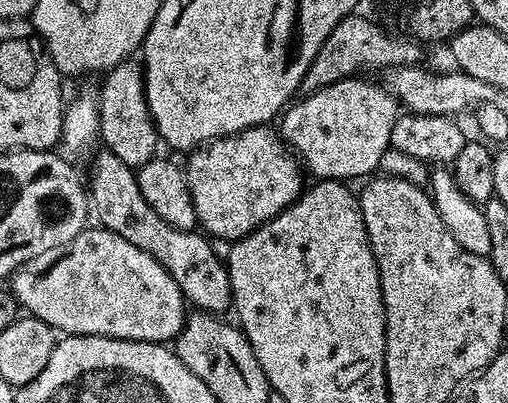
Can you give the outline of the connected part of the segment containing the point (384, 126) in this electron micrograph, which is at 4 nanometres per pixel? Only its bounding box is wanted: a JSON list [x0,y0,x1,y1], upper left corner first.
[281,77,401,181]

